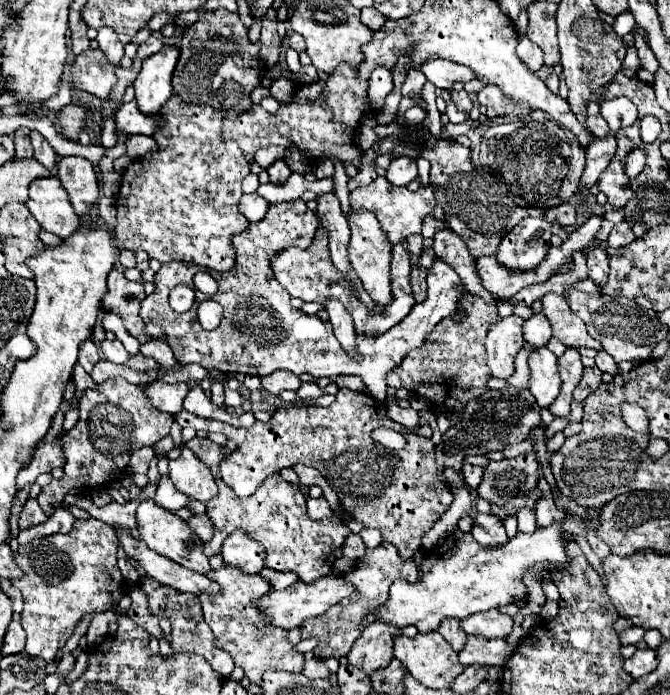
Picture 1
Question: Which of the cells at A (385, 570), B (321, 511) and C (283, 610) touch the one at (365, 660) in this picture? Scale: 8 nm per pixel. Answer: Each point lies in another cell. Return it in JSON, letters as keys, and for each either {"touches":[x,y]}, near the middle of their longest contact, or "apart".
{"A":{"touches":[354,642]},"B":"apart","C":"apart"}

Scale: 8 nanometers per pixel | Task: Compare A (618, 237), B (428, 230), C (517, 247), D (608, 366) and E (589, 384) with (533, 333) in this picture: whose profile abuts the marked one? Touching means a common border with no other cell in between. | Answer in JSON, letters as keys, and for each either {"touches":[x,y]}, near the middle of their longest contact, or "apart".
{"A":"apart","B":"apart","C":"apart","D":"apart","E":"apart"}

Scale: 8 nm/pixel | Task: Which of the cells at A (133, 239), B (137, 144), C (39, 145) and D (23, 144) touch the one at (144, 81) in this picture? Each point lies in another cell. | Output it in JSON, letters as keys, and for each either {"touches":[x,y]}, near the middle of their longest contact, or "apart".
{"A":{"touches":[166,102]},"B":"apart","C":"apart","D":"apart"}

